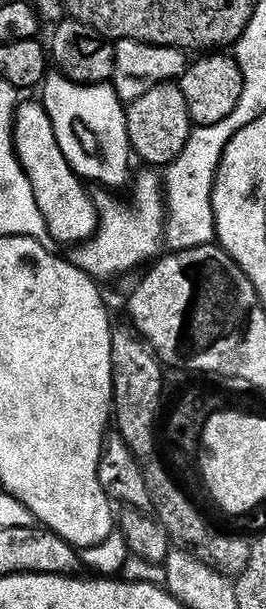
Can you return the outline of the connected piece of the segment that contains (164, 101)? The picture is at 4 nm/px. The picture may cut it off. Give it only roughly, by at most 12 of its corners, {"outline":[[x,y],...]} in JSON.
{"outline":[[180,87],[132,102],[133,151],[146,166],[183,155],[195,128]]}

